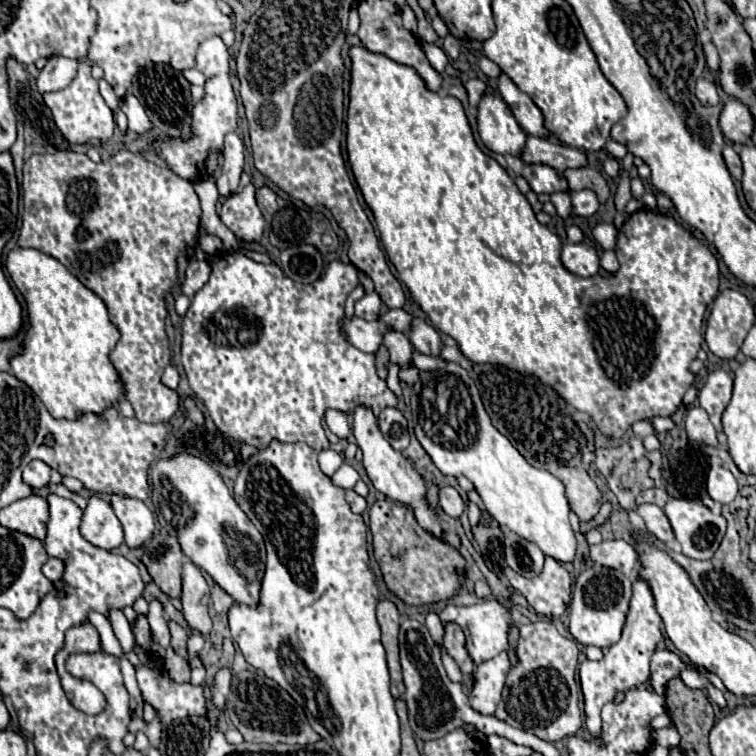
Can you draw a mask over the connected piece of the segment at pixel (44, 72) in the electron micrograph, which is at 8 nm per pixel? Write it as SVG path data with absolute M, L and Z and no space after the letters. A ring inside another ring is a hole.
M62 56L48 58L48 64L40 71L36 83L38 92L56 92L66 88L72 82L72 76L76 76L78 62Z

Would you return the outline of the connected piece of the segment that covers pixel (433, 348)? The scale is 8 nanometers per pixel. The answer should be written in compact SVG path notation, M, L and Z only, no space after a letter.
M414 316L412 318L412 326L410 326L410 334L408 334L412 346L428 356L438 356L440 354L440 336L438 332L422 318Z

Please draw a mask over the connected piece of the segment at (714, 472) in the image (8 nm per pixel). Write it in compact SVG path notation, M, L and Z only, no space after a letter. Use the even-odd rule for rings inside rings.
M716 464L708 472L706 490L708 490L712 500L716 500L720 504L730 504L738 494L738 482L730 470Z

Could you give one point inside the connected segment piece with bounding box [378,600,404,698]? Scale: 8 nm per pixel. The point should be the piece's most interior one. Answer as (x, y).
(388, 618)

